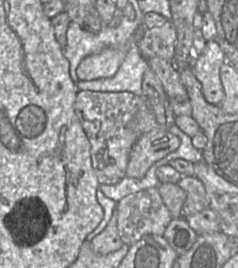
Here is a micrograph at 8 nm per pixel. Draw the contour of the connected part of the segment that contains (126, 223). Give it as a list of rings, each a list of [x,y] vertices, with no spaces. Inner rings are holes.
[[[157,187],[131,193],[117,202],[118,233],[128,246],[146,235],[163,236],[172,218]]]

